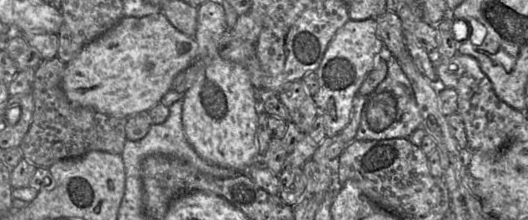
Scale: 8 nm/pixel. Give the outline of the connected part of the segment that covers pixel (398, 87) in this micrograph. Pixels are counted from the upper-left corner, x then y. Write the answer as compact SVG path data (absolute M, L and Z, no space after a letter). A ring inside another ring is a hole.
M386 53L384 59L388 63L387 75L366 98L355 140L407 138L423 124L412 85L399 62L391 53Z

